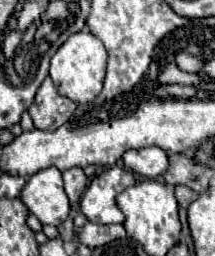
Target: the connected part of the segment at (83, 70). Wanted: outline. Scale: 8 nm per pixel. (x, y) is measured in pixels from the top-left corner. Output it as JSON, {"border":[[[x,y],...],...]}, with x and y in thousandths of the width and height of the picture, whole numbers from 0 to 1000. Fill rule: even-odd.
{"border":[[[344,125],[242,219],[233,234],[233,297],[270,344],[270,359],[326,383],[353,406],[409,406],[474,359],[474,320],[493,289],[493,188],[428,125]]]}

